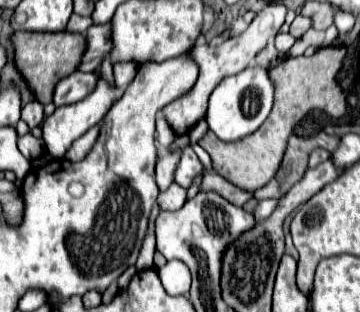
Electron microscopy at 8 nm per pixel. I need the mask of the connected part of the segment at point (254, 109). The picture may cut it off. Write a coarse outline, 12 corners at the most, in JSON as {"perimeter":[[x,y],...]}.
{"perimeter":[[260,66],[224,78],[206,122],[220,140],[250,136],[274,106]]}

